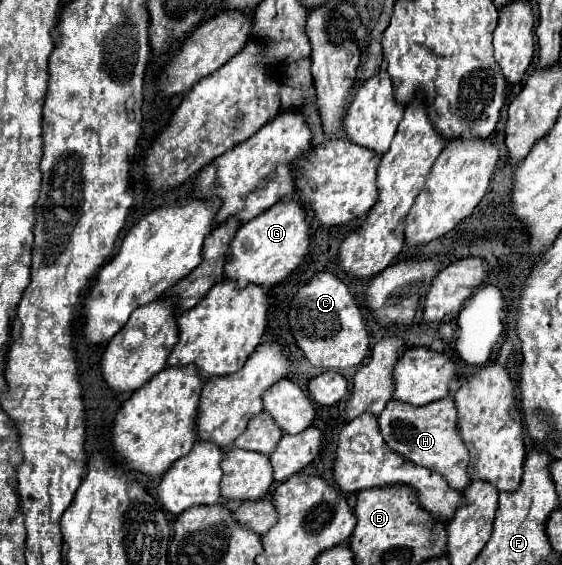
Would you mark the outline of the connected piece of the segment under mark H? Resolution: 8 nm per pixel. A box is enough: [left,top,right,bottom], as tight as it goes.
[380,398,470,490]

